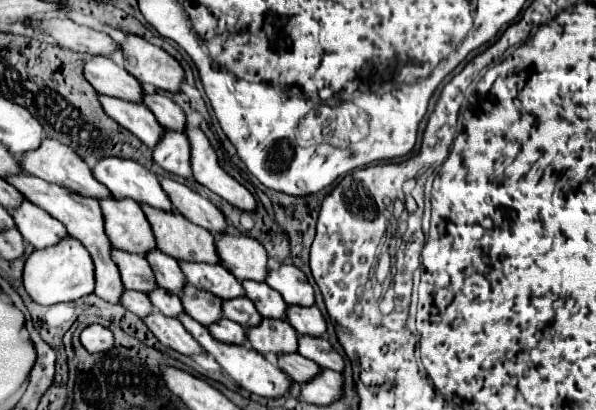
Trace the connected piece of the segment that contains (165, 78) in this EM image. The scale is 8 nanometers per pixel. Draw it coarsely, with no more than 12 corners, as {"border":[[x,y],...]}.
{"border":[[126,33],[124,69],[142,85],[178,91],[180,63],[146,39]]}

